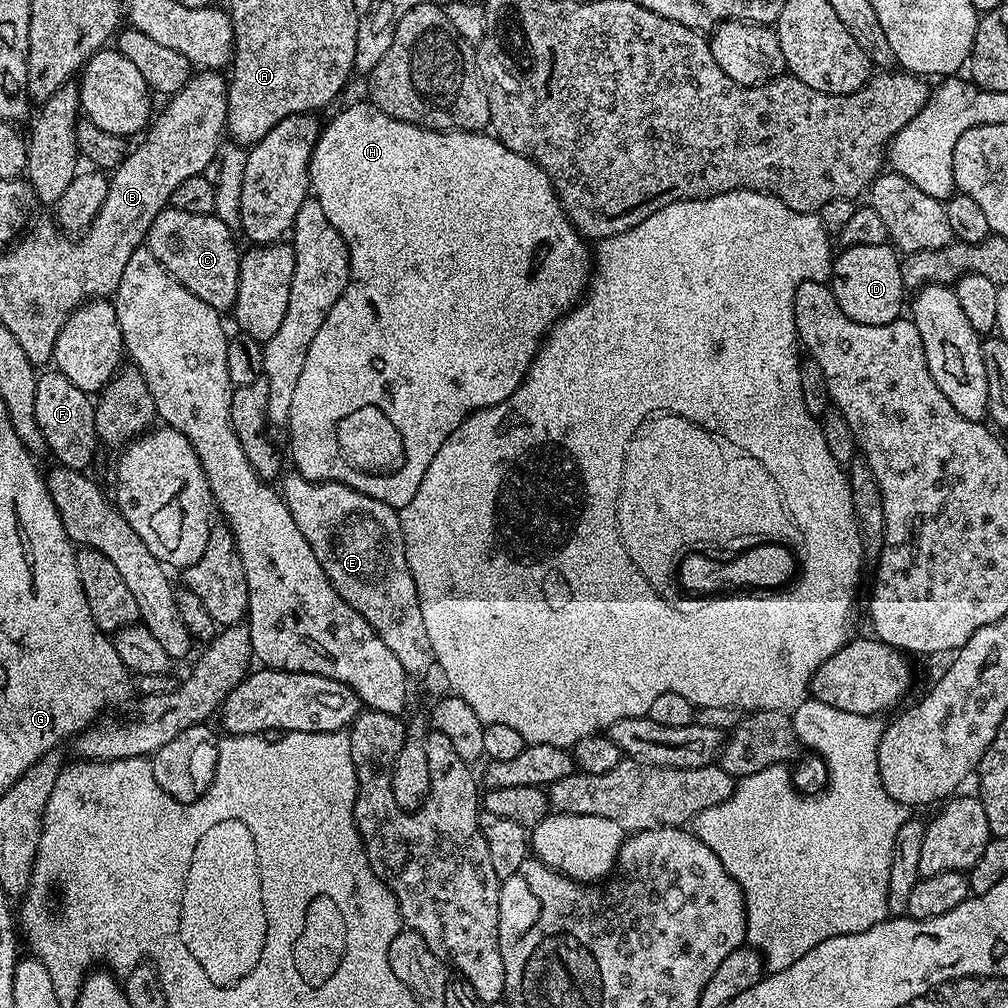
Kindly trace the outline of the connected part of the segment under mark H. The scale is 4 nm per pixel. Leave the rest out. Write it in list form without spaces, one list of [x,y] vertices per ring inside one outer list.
[[[371,102],[365,104],[352,104],[345,112],[340,112],[329,124],[323,125],[318,142],[314,146],[312,161],[308,167],[308,178],[310,181],[310,192],[315,200],[322,206],[322,214],[326,214],[328,224],[338,230],[340,237],[344,239],[348,246],[348,281],[346,290],[342,290],[342,298],[330,306],[330,314],[326,314],[326,322],[322,322],[322,327],[318,329],[318,334],[314,334],[314,342],[310,342],[310,350],[306,353],[306,362],[302,365],[302,374],[298,377],[298,383],[294,390],[294,398],[290,401],[290,418],[286,425],[288,440],[292,443],[292,460],[295,471],[308,480],[318,480],[321,482],[331,482],[333,484],[345,484],[370,498],[378,498],[386,502],[391,508],[397,510],[404,508],[418,494],[418,486],[422,486],[422,478],[426,478],[426,469],[430,467],[430,462],[434,462],[434,454],[442,450],[442,442],[450,438],[450,434],[461,422],[469,416],[471,412],[476,412],[480,408],[489,408],[514,394],[518,386],[524,381],[524,376],[532,364],[536,352],[539,350],[549,329],[565,312],[576,307],[578,298],[585,295],[590,283],[590,273],[594,268],[594,260],[590,255],[590,248],[587,248],[585,237],[577,232],[576,227],[568,220],[568,215],[564,212],[564,207],[560,205],[560,200],[556,196],[554,186],[550,182],[548,175],[522,154],[514,154],[504,143],[497,140],[495,135],[485,134],[484,132],[435,132],[432,128],[419,128],[416,124],[407,124],[401,120],[393,120],[387,116],[381,108],[377,108]]]

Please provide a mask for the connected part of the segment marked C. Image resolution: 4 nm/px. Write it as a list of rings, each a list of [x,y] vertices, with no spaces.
[[[166,207],[154,218],[148,227],[146,247],[154,258],[190,294],[202,298],[206,306],[214,306],[224,314],[235,309],[238,294],[238,270],[241,249],[236,249],[233,228],[219,220],[215,214],[186,214],[186,210]]]

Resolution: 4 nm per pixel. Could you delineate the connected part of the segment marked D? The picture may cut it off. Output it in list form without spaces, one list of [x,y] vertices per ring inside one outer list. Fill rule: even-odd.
[[[888,244],[878,246],[854,246],[843,249],[833,259],[830,287],[842,314],[854,322],[870,326],[889,324],[901,315],[900,307],[905,307],[906,289],[900,273],[901,257],[895,247]]]

